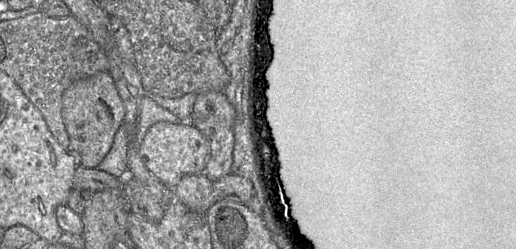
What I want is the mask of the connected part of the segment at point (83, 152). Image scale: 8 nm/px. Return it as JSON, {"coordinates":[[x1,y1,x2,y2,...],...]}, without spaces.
{"coordinates":[[109,72,73,82,62,95,62,117,72,148,81,156,80,165,96,168,109,152,114,136,123,124,125,107]]}

